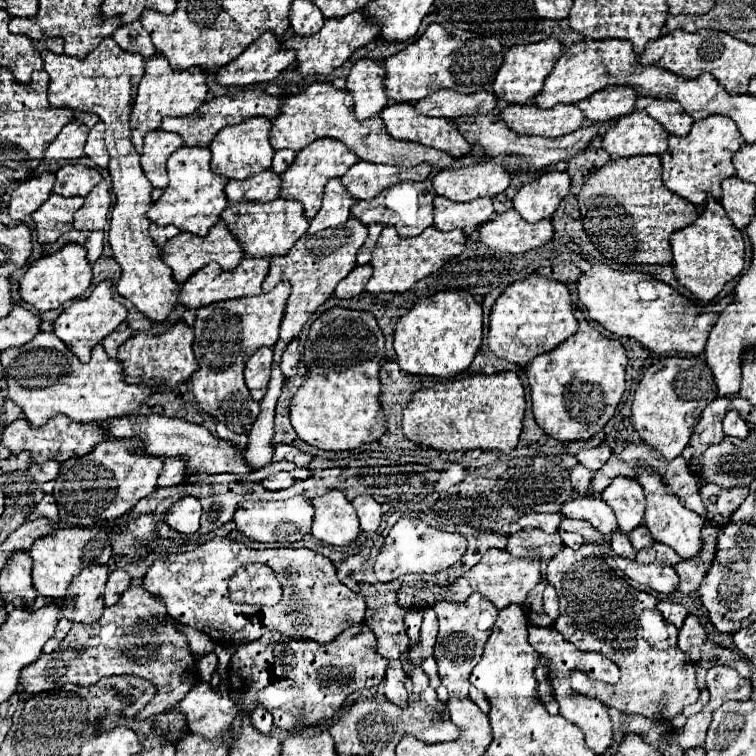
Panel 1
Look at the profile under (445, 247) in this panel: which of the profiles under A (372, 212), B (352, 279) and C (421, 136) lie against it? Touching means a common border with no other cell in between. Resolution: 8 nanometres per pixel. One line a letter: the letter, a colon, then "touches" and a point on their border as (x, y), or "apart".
A: touches (407, 236)
B: touches (371, 276)
C: apart

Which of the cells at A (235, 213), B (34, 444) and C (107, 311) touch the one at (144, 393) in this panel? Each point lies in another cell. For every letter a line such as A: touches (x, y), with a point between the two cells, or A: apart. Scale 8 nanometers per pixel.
A: apart
B: touches (59, 414)
C: touches (72, 350)

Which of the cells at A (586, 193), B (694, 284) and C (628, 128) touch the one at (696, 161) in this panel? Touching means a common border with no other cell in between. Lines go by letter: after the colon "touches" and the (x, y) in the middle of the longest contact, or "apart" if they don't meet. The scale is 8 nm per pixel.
A: touches (671, 190)
B: touches (712, 198)
C: touches (667, 145)

